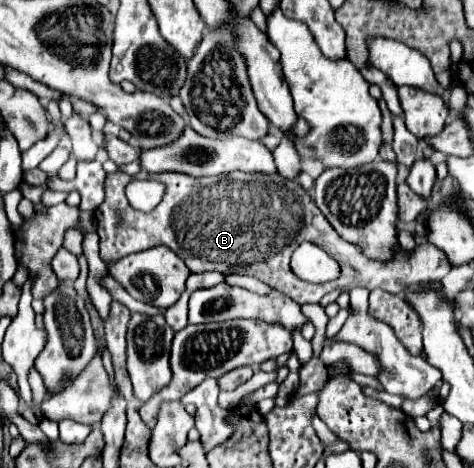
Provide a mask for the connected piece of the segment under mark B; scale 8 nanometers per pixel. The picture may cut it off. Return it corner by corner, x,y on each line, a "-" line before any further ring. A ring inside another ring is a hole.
124,172
106,176
106,200
96,210
100,256
106,264
126,254
164,244
186,262
190,272
218,270
222,274
232,274
234,268
240,266
244,274
266,282
300,306
306,302
320,302
320,298
334,288
352,290
362,286
368,290
382,288
390,294
400,294
404,288
420,282
438,282
454,268
440,248
424,240
416,242
412,252
398,246
394,258
388,262
368,258
360,246
346,242
336,234
312,202
310,194
306,194
298,182
290,182
280,174
234,172
228,176
196,178
182,172
146,172
146,176
166,184
166,194
152,212
134,210
126,200
124,188
132,176
-
304,240
314,242
340,264
340,276
336,280
310,284
296,278
290,270
288,256
292,256
296,246

